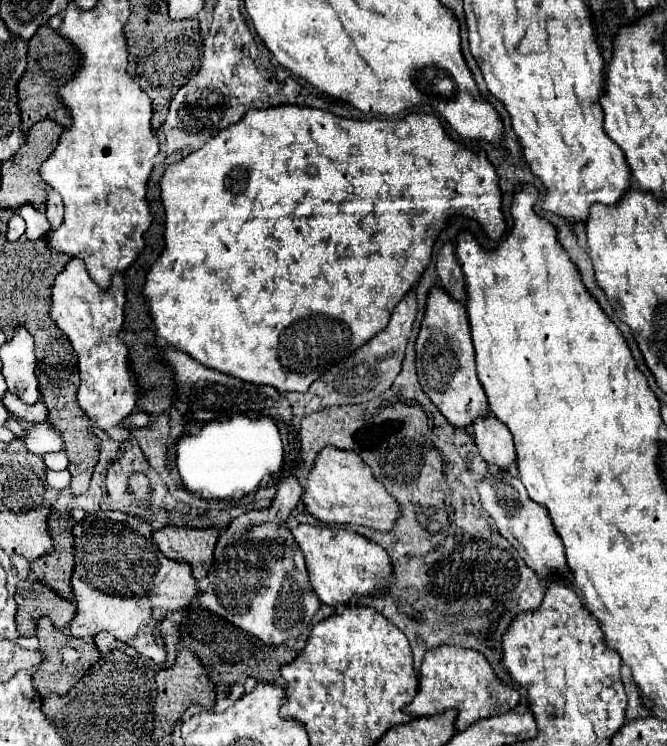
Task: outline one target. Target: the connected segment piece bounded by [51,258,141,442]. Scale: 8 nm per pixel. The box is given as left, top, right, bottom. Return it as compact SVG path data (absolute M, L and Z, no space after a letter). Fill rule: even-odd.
M73 258L55 280L51 316L57 322L57 326L65 332L79 358L79 376L81 376L77 392L79 406L115 442L129 440L131 430L123 426L123 420L133 414L141 386L137 384L137 378L131 370L129 350L119 340L119 332L123 328L125 318L123 276L115 274L111 288L101 290L89 278L85 264L79 258Z

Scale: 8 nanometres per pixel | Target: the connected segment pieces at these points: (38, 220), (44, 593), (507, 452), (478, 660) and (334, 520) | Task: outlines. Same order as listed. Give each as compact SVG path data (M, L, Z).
M23 204L19 210L17 210L17 214L27 222L27 232L25 232L25 236L31 240L35 240L35 238L39 238L39 236L45 236L47 232L49 232L49 222L47 222L47 216L45 214L41 214L41 212L37 212L31 204Z
M23 580L17 584L15 602L19 606L15 620L21 636L35 634L37 620L41 616L49 616L55 628L67 628L77 612L75 602L61 598L53 588L35 584L33 580Z
M495 416L479 418L471 428L483 460L489 466L497 468L499 472L509 472L517 458L509 428L503 426L499 420L495 420Z
M441 646L427 652L421 666L419 682L421 688L413 702L405 708L405 712L411 716L433 716L449 708L457 708L457 730L465 730L477 720L489 718L493 714L513 710L521 700L519 690L501 682L481 652L455 646Z
M323 448L307 478L303 494L307 512L325 524L359 524L371 530L389 532L401 518L399 502L385 490L385 486L373 478L371 468L355 454L337 448Z

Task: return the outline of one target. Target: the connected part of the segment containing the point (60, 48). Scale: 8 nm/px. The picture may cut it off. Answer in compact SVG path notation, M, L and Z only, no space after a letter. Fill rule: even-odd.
M47 24L35 32L29 40L29 64L23 80L19 80L19 106L23 112L23 130L27 132L35 122L41 120L55 120L61 126L71 126L71 116L67 106L57 98L57 90L65 86L69 80L77 76L81 70L81 52L67 42L57 30L49 28Z

